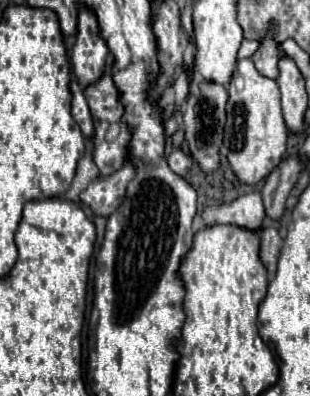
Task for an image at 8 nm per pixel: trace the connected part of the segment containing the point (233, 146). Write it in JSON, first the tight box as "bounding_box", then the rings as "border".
{"bounding_box":[223,58,287,184],"border":[[[251,58],[237,60],[237,68],[229,82],[227,102],[227,126],[223,146],[227,160],[245,184],[255,184],[265,178],[283,158],[287,146],[287,126],[281,114],[281,96],[275,80],[257,72]]]}

